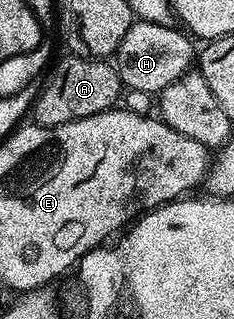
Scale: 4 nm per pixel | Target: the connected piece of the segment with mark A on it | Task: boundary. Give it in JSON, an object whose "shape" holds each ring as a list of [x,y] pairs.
{"shape":[[[86,55],[78,56],[63,57],[50,66],[46,74],[47,82],[41,87],[38,86],[29,110],[30,120],[34,124],[44,125],[46,129],[57,127],[61,123],[104,113],[105,110],[114,109],[120,104],[119,92],[124,92],[125,86],[114,64]]]}

